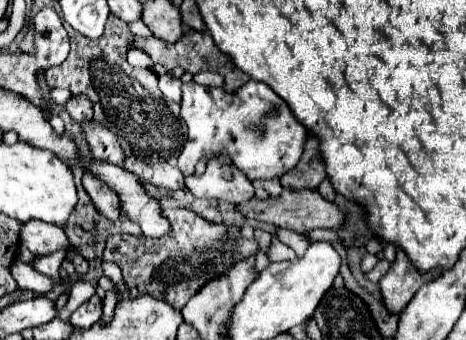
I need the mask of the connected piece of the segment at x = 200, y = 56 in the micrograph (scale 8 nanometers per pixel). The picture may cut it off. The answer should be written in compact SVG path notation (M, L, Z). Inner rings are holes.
M187 29L187 31L183 33L183 37L181 37L177 43L167 43L167 41L163 41L163 39L157 39L157 37L133 37L131 47L133 47L133 49L141 49L143 53L147 53L153 63L165 65L169 73L171 73L173 67L183 67L185 71L189 71L189 73L193 73L193 75L199 73L199 71L211 71L211 69L215 69L215 71L219 71L219 73L223 75L223 79L225 79L225 85L223 85L225 91L235 91L235 89L239 89L241 85L245 85L245 83L249 81L249 77L247 77L245 73L241 73L239 69L233 69L229 57L225 57L221 51L215 49L213 39L209 37L209 31L199 33L199 31Z

